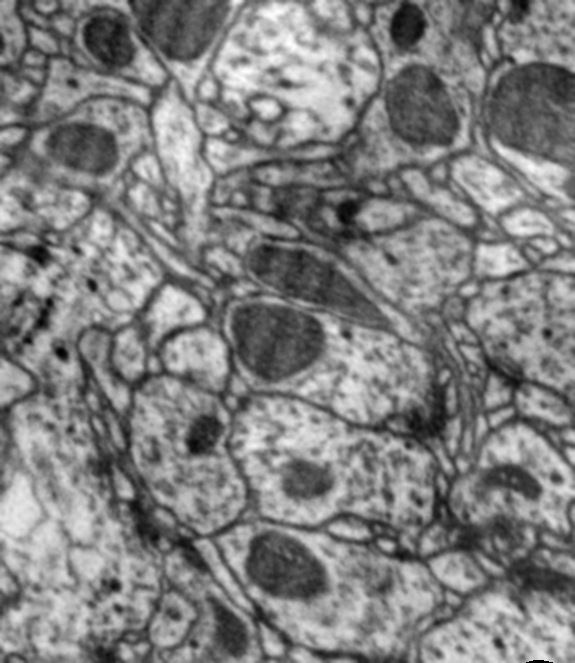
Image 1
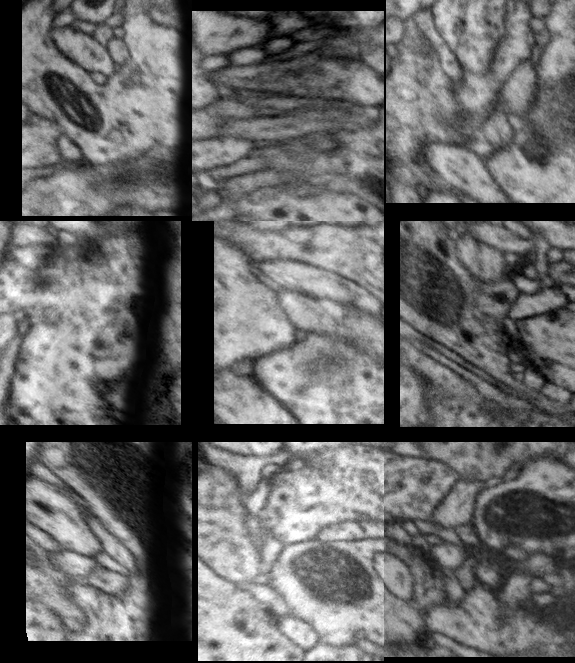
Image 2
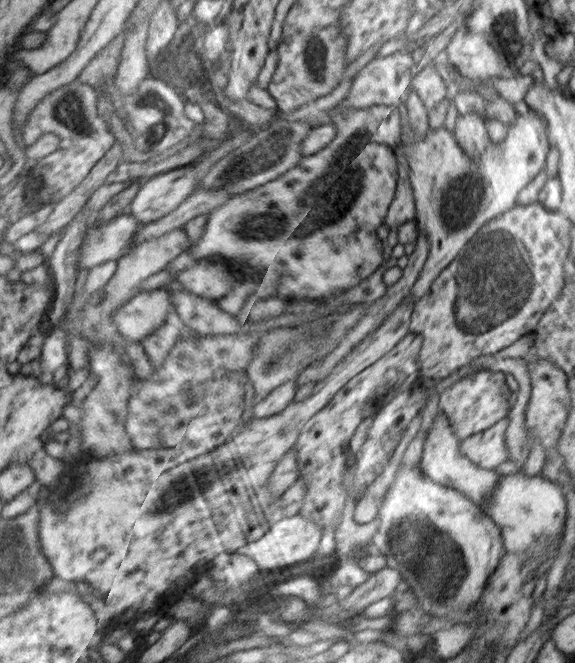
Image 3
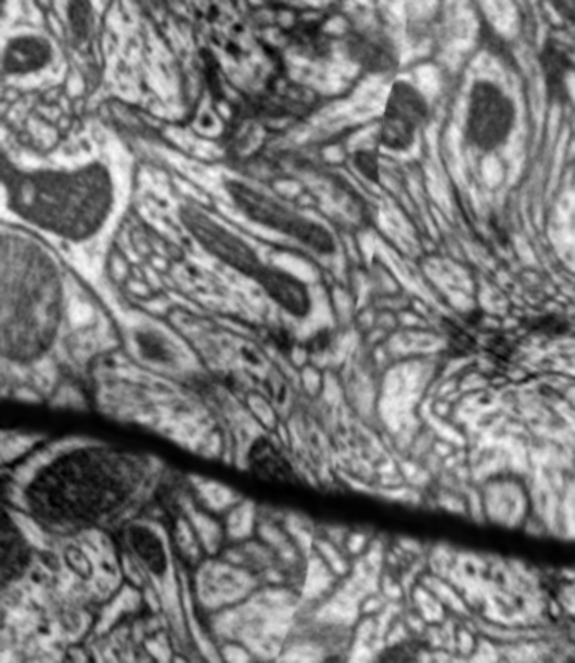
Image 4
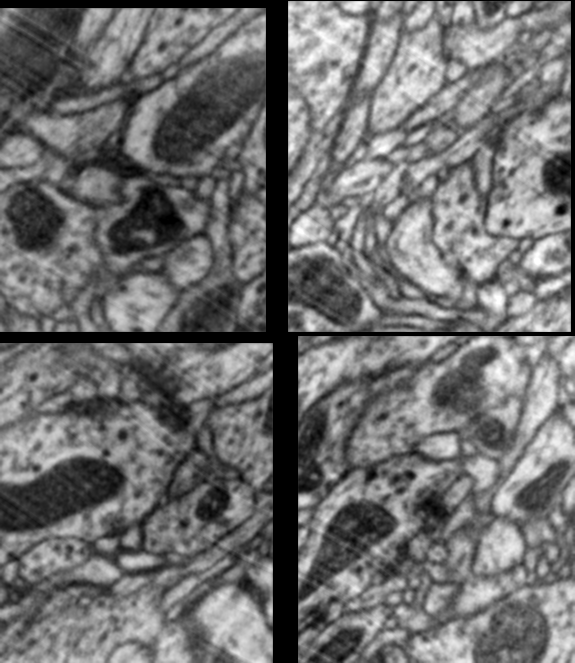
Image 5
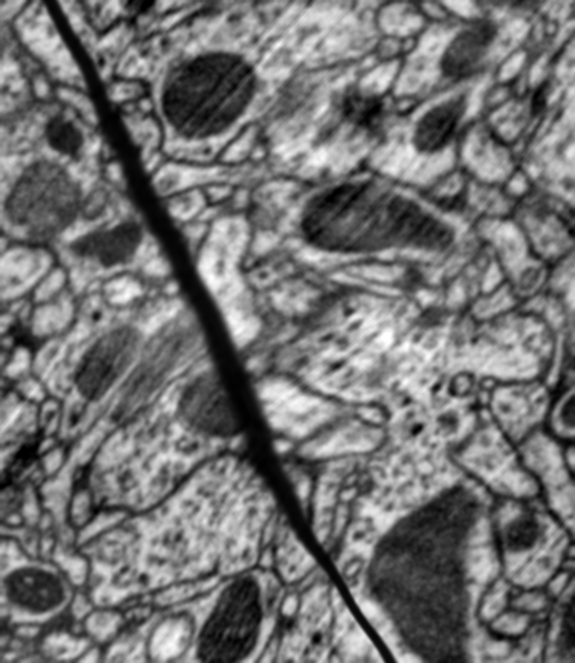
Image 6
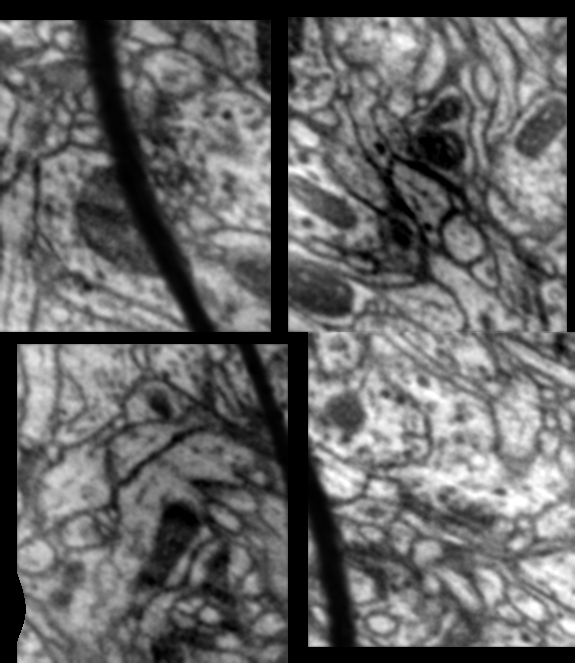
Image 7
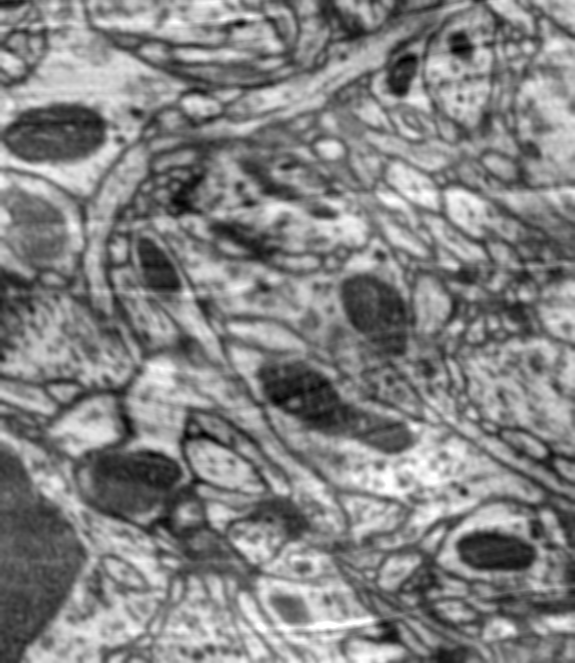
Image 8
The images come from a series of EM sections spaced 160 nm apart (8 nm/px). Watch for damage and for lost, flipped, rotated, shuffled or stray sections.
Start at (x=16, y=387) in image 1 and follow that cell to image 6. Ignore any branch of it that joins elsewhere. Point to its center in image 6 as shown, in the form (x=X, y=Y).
(x=489, y=457)

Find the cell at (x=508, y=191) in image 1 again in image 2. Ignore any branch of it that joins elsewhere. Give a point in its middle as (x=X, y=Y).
(x=463, y=168)

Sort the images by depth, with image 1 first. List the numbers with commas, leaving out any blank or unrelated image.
1, 6, 2, 8, 4, 3, 7, 5

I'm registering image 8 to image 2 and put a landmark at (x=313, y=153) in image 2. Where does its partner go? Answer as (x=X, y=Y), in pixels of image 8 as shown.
(x=321, y=160)

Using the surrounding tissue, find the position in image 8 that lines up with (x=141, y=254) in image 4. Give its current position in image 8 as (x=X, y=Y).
(x=143, y=176)

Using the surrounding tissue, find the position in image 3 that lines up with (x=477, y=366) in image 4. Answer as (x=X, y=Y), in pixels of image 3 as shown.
(x=40, y=340)

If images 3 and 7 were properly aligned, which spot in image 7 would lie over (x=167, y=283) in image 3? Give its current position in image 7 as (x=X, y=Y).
(x=426, y=283)

